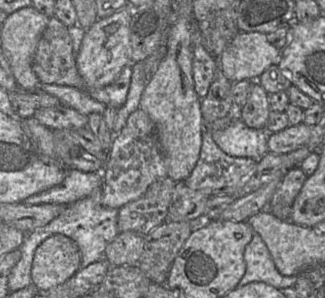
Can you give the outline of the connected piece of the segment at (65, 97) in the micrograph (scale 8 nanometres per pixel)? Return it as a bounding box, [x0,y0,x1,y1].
[40,84,106,116]

